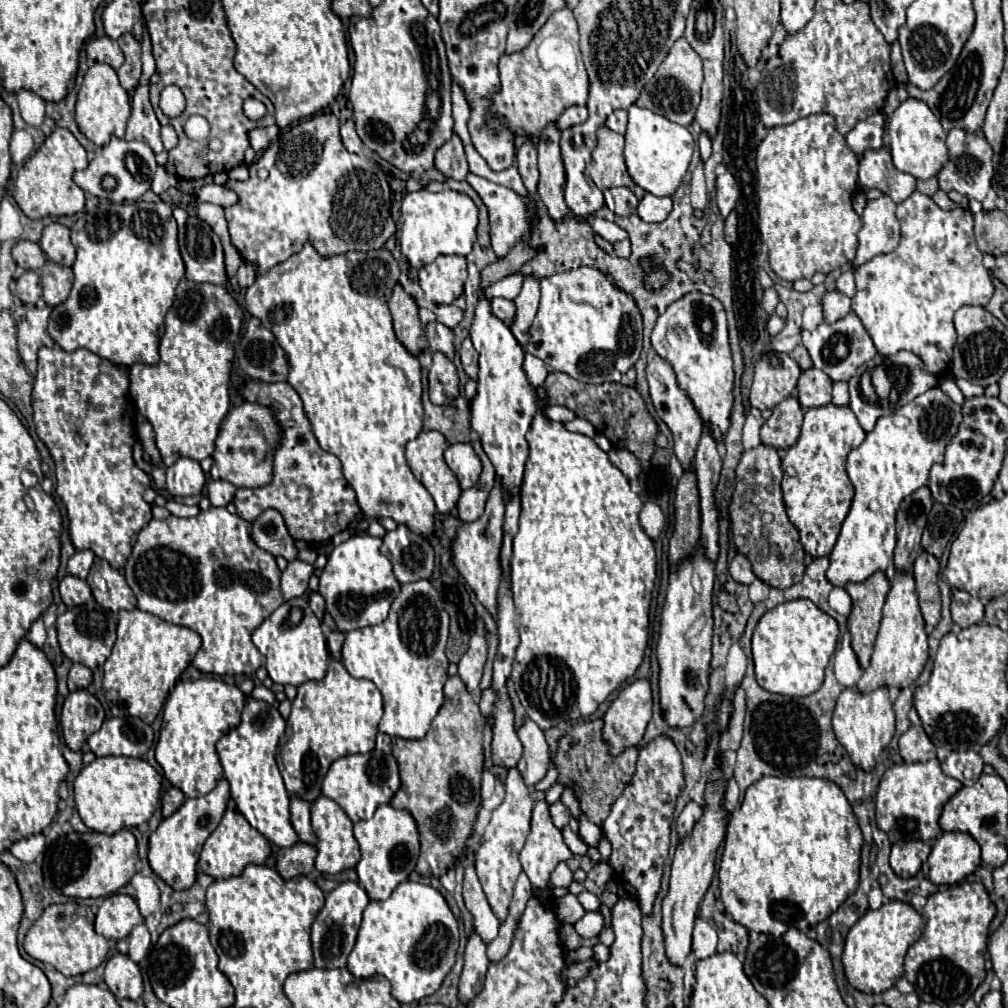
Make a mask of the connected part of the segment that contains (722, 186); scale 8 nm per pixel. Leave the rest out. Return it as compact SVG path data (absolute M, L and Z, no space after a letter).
M723 173L717 177L717 207L723 219L735 209L739 195L741 195L739 185L731 173Z

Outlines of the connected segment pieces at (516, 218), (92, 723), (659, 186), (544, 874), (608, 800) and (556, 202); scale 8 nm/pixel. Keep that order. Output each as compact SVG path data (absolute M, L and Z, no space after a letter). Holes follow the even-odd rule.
M467 177L467 181L471 183L471 187L479 193L479 197L483 199L483 203L487 205L489 209L489 221L491 221L491 247L495 251L495 255L499 259L507 257L507 253L521 241L529 239L537 221L539 221L539 215L537 215L537 209L535 207L529 207L525 205L523 197L517 195L513 189L509 187L503 187L503 185L497 185L497 183L491 183L483 177ZM525 207L527 207L527 215L525 215Z
M87 689L69 693L61 709L61 727L67 747L71 751L79 751L85 739L97 729L101 729L103 719L103 705Z
M631 105L627 113L629 123L625 133L625 163L633 183L657 197L671 197L691 163L693 137L689 129L637 105Z
M535 801L531 833L519 855L523 871L527 873L529 881L539 889L549 887L549 877L557 863L571 859L571 855L573 853L565 845L561 829L557 829L553 825L553 819L549 817L547 801Z
M583 721L577 723L567 731L565 737L559 741L559 751L555 755L555 765L559 767L559 781L565 785L571 785L577 781L583 789L581 793L581 809L593 821L595 825L603 825L605 817L609 815L609 809L613 807L613 801L623 793L625 785L629 785L635 769L635 761L639 755L639 749L627 749L619 757L611 757L607 751L607 745L603 743L601 737L601 727L603 721Z
M549 123L541 133L541 141L537 145L539 151L539 199L549 211L553 221L565 221L569 217L569 207L563 199L565 187L565 167L559 151L559 131L555 123Z

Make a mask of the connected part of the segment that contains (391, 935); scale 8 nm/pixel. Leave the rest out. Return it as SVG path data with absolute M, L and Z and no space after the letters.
M403 881L385 901L371 901L363 913L357 943L347 959L347 969L361 979L383 975L391 981L391 995L399 1003L413 1003L433 995L455 965L459 947L457 919L443 895L431 885Z

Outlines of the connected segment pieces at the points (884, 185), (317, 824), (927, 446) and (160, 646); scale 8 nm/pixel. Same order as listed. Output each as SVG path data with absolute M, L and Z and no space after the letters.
M887 147L879 151L867 151L859 163L859 189L879 189L895 203L905 201L915 191L915 179L895 169Z
M319 797L311 805L311 825L317 835L317 859L315 859L315 869L321 873L341 873L345 869L353 869L361 857L359 845L353 837L353 823L347 817L347 813L329 797Z
M933 387L895 413L881 417L865 441L849 453L847 473L855 487L855 497L829 555L831 565L825 575L831 585L845 587L847 583L861 583L873 573L887 569L895 551L895 513L907 495L927 485L929 469L935 463L941 465L945 445L953 441L959 425L961 405L953 403L941 387Z
M139 609L121 611L115 647L103 665L103 693L111 713L115 717L135 715L151 725L163 709L169 691L181 673L191 665L199 647L201 637L187 627L167 623Z

